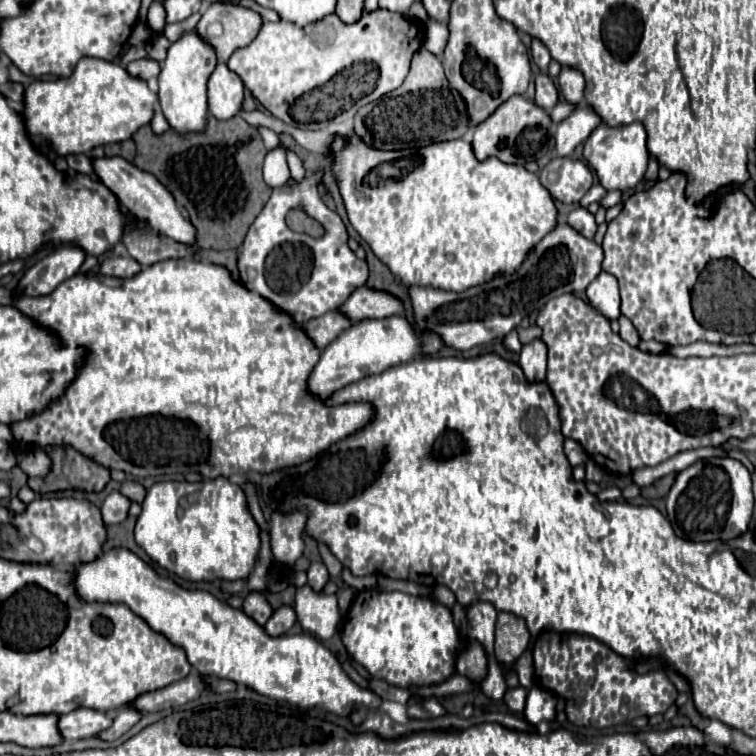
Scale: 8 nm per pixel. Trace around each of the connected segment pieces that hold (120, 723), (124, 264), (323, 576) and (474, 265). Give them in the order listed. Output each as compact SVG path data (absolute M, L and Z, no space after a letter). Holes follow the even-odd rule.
M122 707L122 709L118 711L118 715L116 715L112 727L106 729L106 731L102 731L100 737L102 737L104 741L114 741L114 739L118 739L120 735L124 735L126 731L130 731L130 729L140 721L140 717L142 717L142 713L138 713L138 709L134 709L134 707L126 707L126 709L124 709L124 707Z
M114 255L114 257L106 257L100 263L100 273L102 275L112 275L112 277L134 277L140 271L138 261L134 261L132 257L126 255Z
M312 563L310 569L308 569L308 585L316 593L320 593L326 583L328 583L328 571L326 571L324 563Z
M348 137L348 143L336 139L334 173L352 227L372 247L374 255L406 285L422 285L444 291L466 291L490 283L498 273L504 277L516 273L522 261L534 251L534 245L558 225L558 209L548 189L538 177L522 165L506 165L496 157L478 161L472 145L464 139L430 145L430 171L420 171L414 159L416 151L378 151L360 139ZM382 163L400 165L402 179L380 179L376 169Z

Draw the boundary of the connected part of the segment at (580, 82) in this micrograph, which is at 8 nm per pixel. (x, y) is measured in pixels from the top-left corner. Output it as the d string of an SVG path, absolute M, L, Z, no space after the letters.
M562 67L558 83L560 83L560 93L564 95L564 99L578 107L584 99L584 77L582 77L582 73L576 69L570 69L570 67Z

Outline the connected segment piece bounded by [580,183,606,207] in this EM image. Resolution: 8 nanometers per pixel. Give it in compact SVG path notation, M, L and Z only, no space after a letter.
M594 183L594 185L590 187L590 191L580 199L580 205L582 205L582 207L588 207L590 203L600 201L604 195L606 195L606 189L604 189L600 183Z

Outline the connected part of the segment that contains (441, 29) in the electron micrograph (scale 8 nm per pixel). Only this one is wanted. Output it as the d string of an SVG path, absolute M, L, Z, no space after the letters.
M428 19L424 23L424 39L422 39L422 47L428 49L430 53L434 53L436 57L440 57L444 53L448 41L448 27L440 21Z

